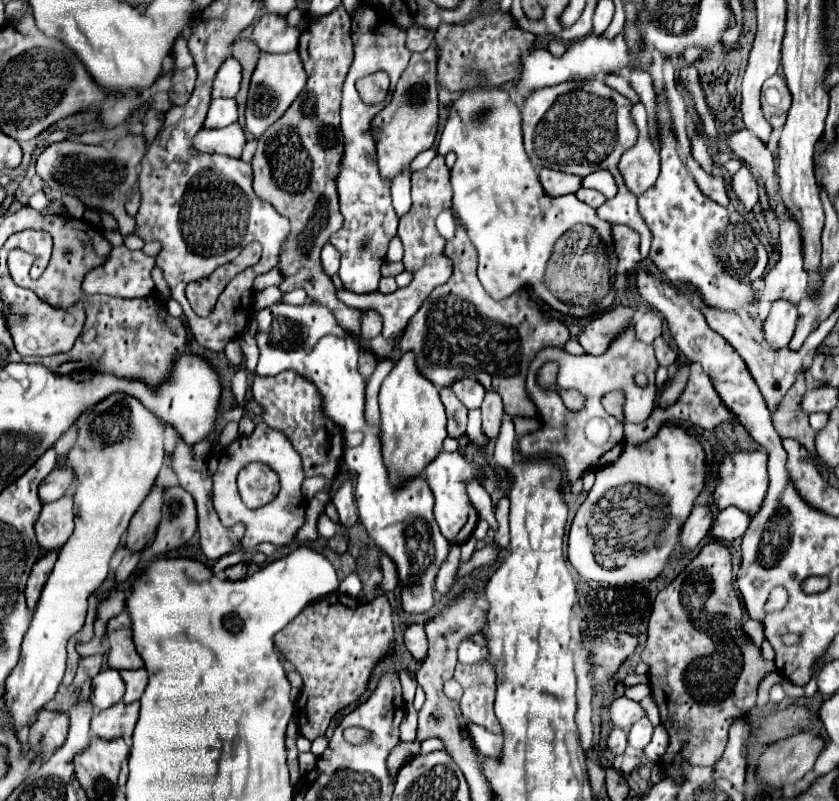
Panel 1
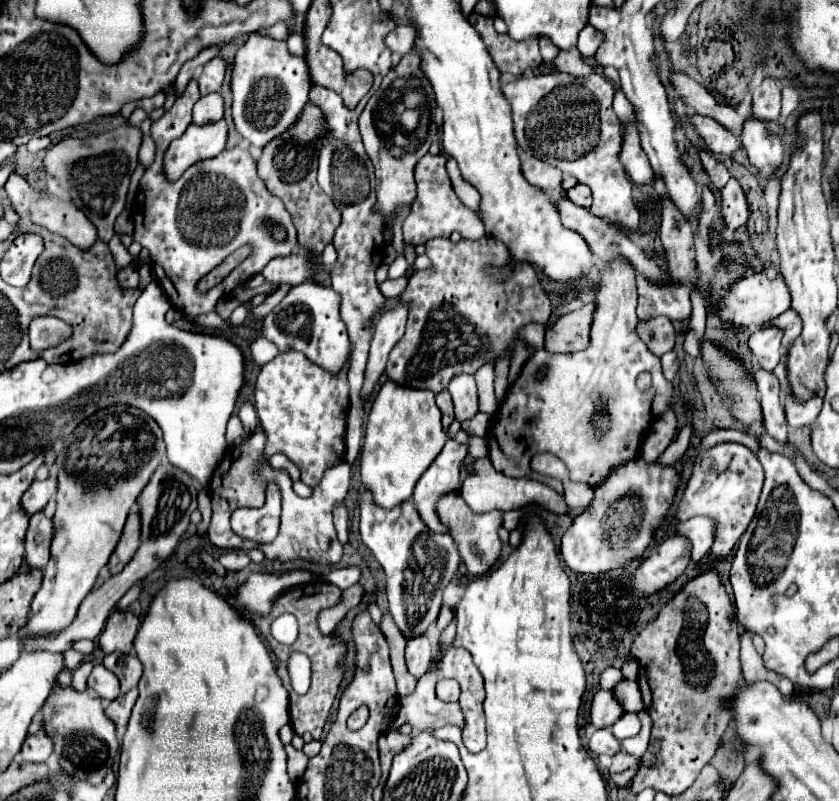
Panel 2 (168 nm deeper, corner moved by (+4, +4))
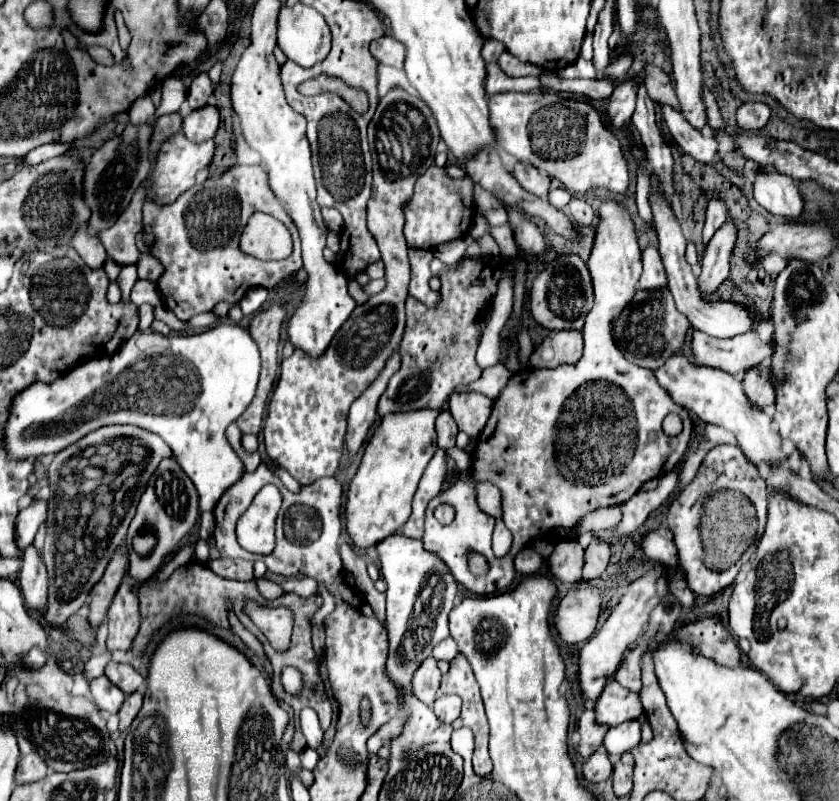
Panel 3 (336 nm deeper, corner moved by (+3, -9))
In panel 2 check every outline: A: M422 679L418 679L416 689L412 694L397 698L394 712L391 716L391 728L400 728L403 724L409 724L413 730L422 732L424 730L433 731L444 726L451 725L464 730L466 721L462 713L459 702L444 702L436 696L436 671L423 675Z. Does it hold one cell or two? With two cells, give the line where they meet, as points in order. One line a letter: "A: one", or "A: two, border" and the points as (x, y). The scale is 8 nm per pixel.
A: one

